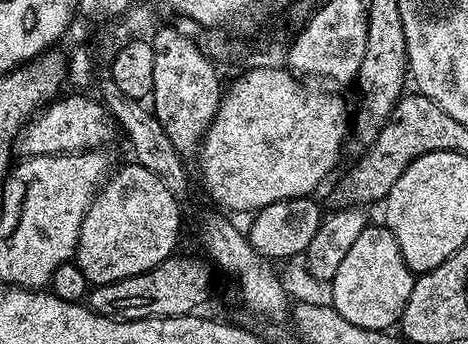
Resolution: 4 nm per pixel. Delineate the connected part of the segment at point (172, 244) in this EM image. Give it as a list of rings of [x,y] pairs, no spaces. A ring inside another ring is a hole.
[[[136,162],[128,163],[102,184],[79,230],[75,263],[93,286],[143,274],[178,251],[182,205],[151,170]]]

